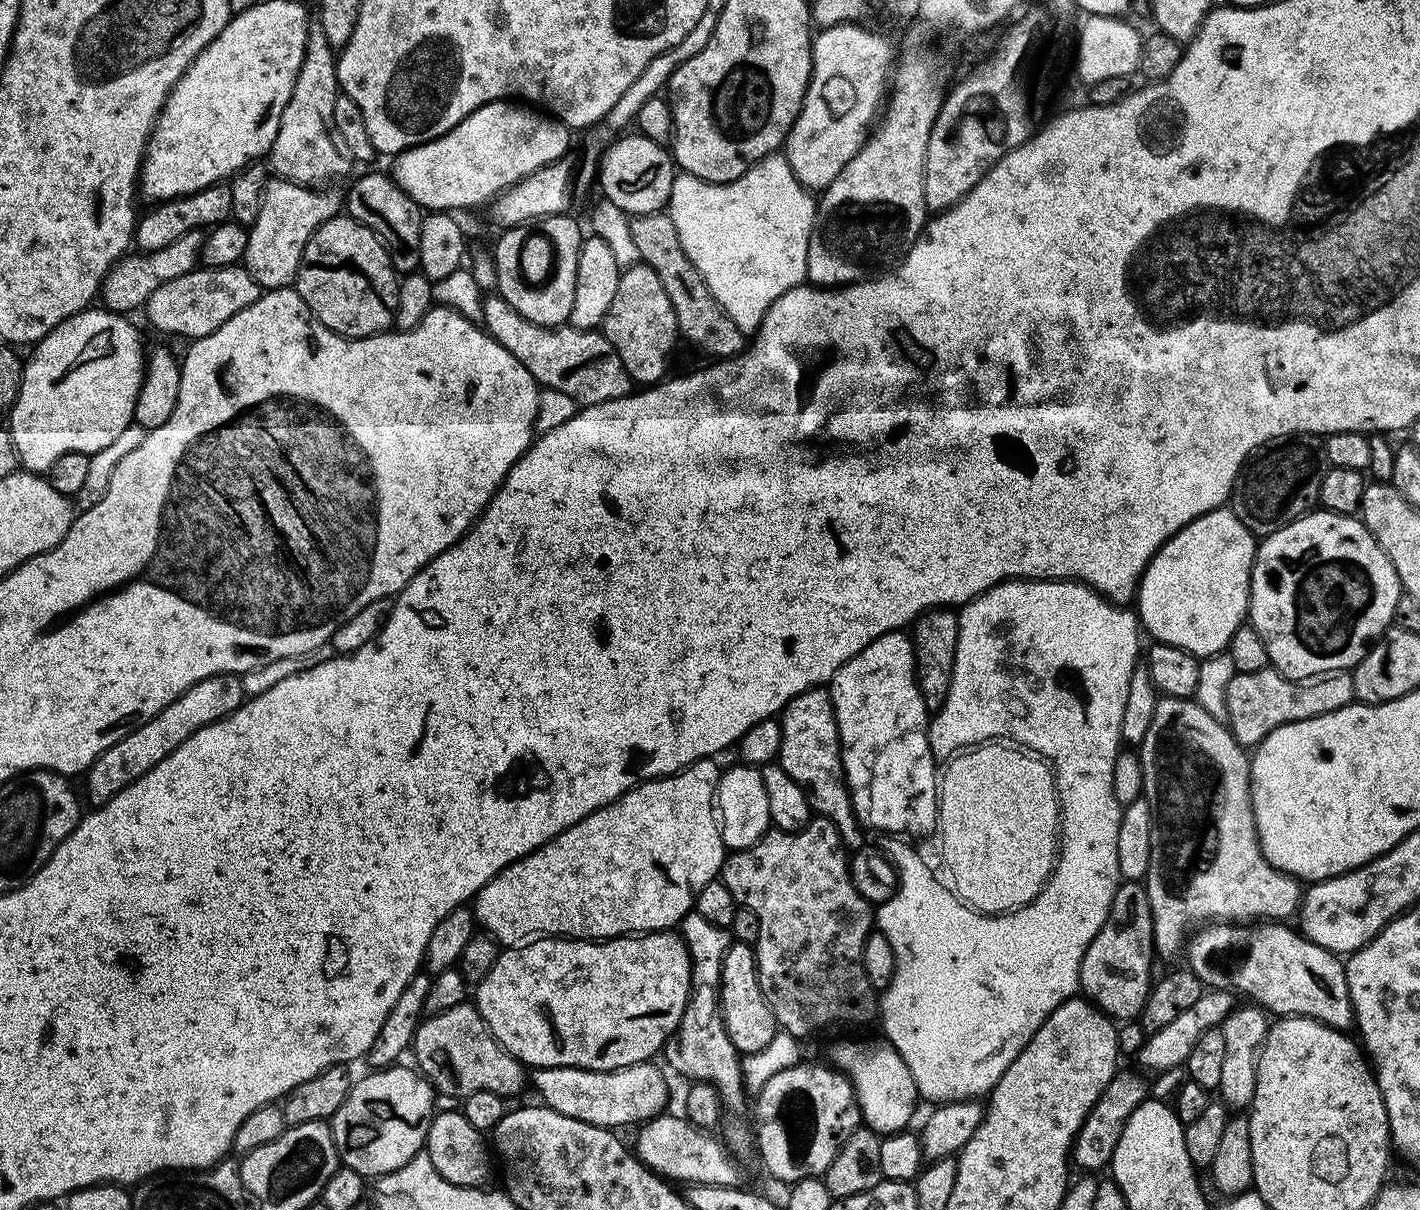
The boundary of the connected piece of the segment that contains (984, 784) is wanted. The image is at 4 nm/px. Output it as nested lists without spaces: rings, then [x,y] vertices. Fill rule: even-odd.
[[[990,748],[958,760],[946,776],[942,820],[948,864],[972,910],[977,906],[986,910],[1016,906],[1028,900],[1038,890],[1038,884],[1051,876],[1058,858],[1060,807],[1055,773],[1041,757],[1021,749],[1006,752]]]

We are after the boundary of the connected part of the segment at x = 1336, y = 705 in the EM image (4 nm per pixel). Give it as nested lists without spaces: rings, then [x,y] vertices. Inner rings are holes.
[[[1269,666],[1254,674],[1237,672],[1226,686],[1226,723],[1237,742],[1255,746],[1264,741],[1278,726],[1342,710],[1356,700],[1351,671],[1333,672],[1311,682],[1288,680],[1281,672]]]

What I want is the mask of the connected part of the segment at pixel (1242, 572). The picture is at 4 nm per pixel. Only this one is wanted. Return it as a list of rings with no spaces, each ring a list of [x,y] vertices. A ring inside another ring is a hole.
[[[1221,506],[1194,518],[1152,555],[1144,575],[1140,577],[1138,619],[1143,631],[1153,636],[1153,641],[1178,646],[1197,658],[1219,656],[1227,649],[1230,638],[1234,638],[1234,630],[1245,623],[1258,540],[1230,509]]]

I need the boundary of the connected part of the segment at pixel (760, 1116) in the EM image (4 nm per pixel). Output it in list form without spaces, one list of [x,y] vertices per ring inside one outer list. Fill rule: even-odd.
[[[801,1062],[795,1064],[790,1070],[782,1070],[782,1074],[774,1074],[774,1078],[770,1078],[770,1082],[766,1082],[766,1086],[762,1086],[760,1092],[755,1093],[756,1100],[756,1136],[754,1132],[754,1148],[760,1151],[760,1160],[764,1163],[764,1168],[776,1180],[781,1180],[784,1186],[791,1186],[800,1180],[805,1180],[811,1176],[817,1178],[823,1177],[825,1170],[830,1166],[830,1162],[834,1162],[834,1158],[838,1154],[838,1150],[846,1142],[846,1138],[850,1138],[850,1134],[854,1134],[854,1130],[861,1127],[862,1117],[860,1115],[860,1107],[856,1101],[856,1092],[852,1089],[852,1082],[844,1075],[843,1072],[835,1067],[824,1064],[807,1064]]]

